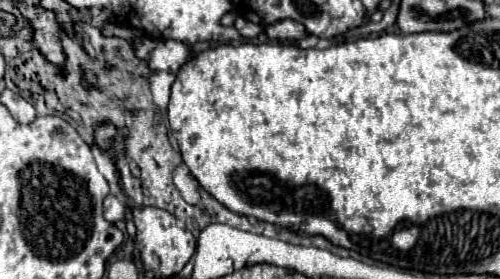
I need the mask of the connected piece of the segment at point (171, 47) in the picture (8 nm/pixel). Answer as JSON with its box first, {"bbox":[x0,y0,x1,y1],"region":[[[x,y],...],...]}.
{"bbox":[148,39,190,73],"region":[[[168,39],[168,41],[160,41],[156,49],[150,53],[148,67],[152,73],[160,73],[160,71],[176,73],[180,65],[188,61],[188,57],[190,57],[190,49],[186,43]]]}

